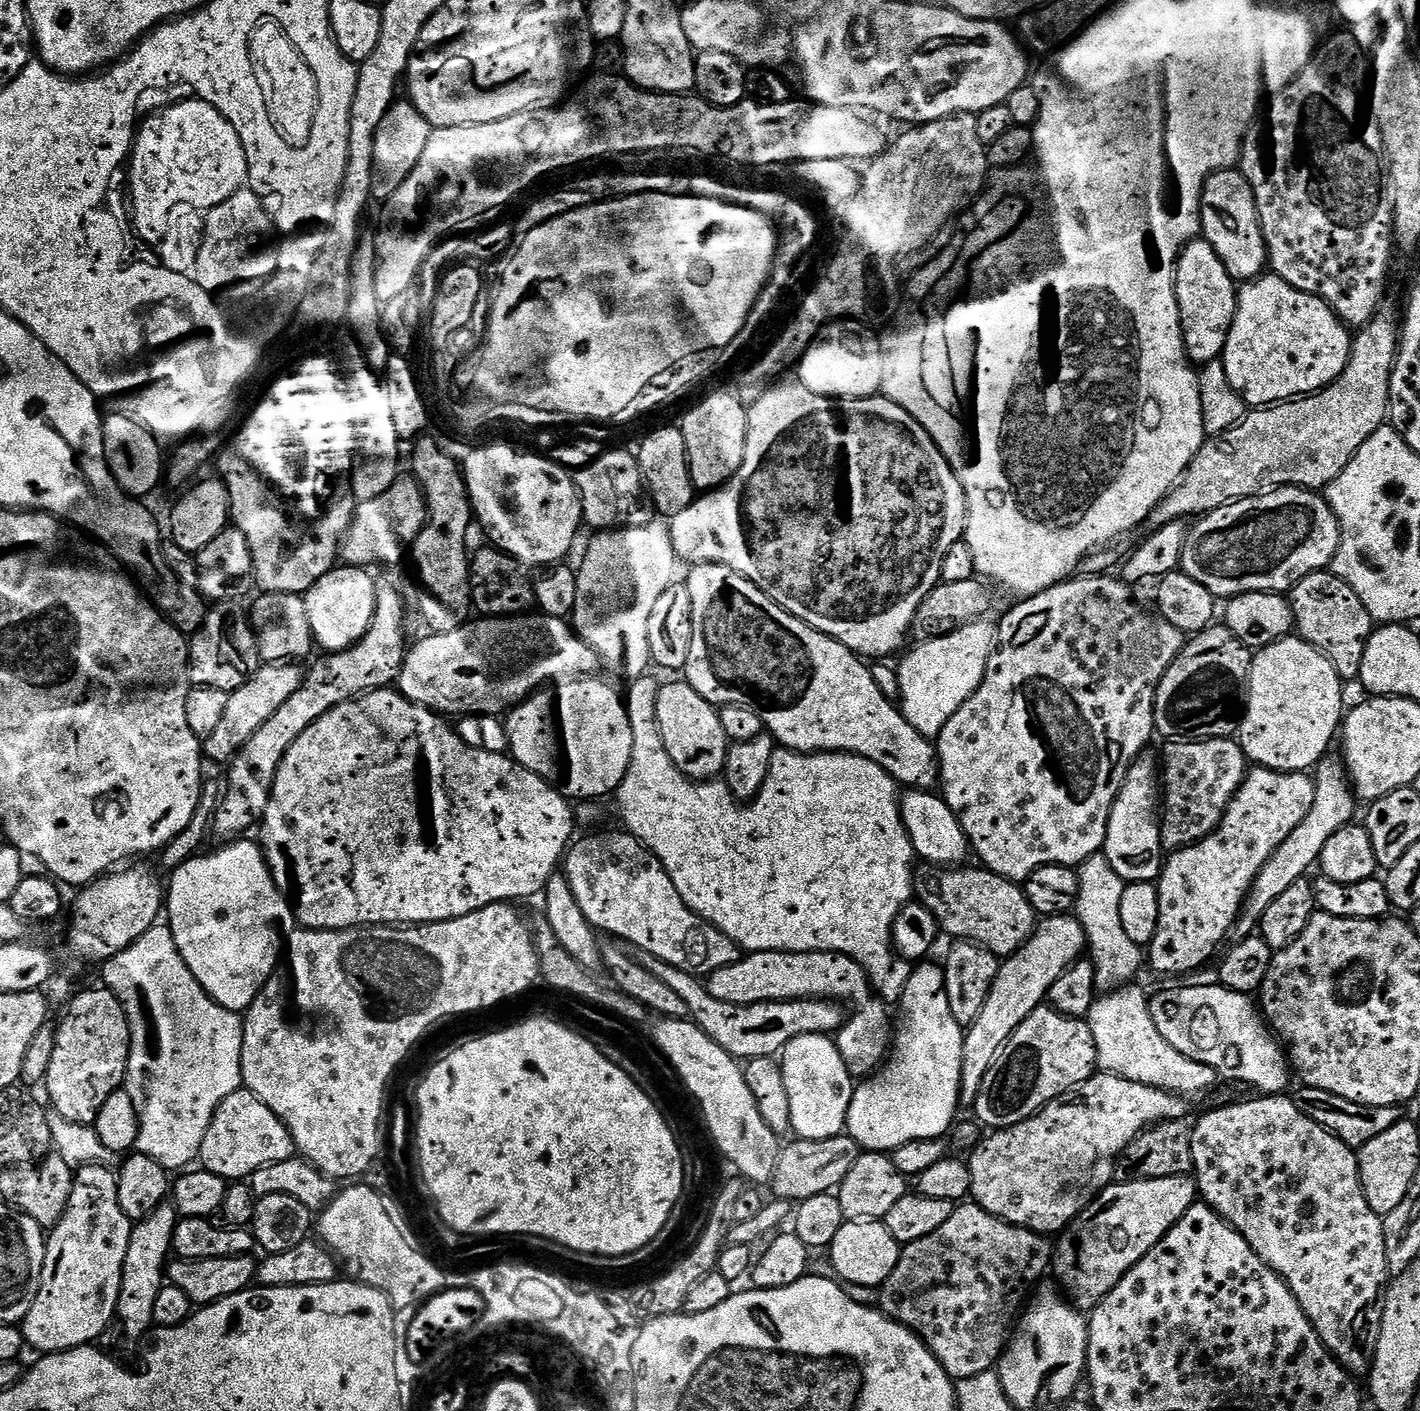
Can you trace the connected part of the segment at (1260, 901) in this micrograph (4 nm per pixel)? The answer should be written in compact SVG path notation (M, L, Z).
M1339 755L1324 756L1314 769L1314 779L1316 782L1314 806L1310 806L1310 814L1306 814L1302 823L1290 833L1290 838L1282 842L1282 846L1274 852L1266 866L1260 871L1255 883L1252 884L1252 891L1249 892L1248 899L1244 902L1242 915L1237 920L1234 929L1235 935L1238 934L1237 937L1253 935L1257 931L1262 914L1266 914L1266 906L1270 906L1270 902L1274 902L1278 894L1290 890L1294 882L1305 879L1309 875L1308 871L1317 867L1322 854L1322 846L1326 846L1326 842L1334 834L1338 834L1342 826L1351 824L1357 819L1358 797L1348 775L1348 765Z

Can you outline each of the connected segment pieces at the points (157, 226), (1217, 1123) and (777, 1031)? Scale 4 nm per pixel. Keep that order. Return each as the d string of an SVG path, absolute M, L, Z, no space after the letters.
M196 96L191 99L166 106L145 121L143 119L133 137L127 165L130 218L137 236L150 246L157 246L161 242L170 211L176 205L188 204L207 212L228 200L248 179L248 163L237 131L216 107Z
M1264 1094L1260 1100L1248 1100L1245 1104L1229 1102L1223 1106L1213 1107L1213 1112L1208 1112L1192 1128L1192 1172L1198 1189L1198 1196L1205 1204L1209 1204L1213 1210L1290 1286L1294 1298L1298 1298L1298 1306L1310 1318L1318 1338L1326 1346L1326 1350L1349 1374L1357 1377L1367 1377L1368 1371L1372 1368L1372 1359L1378 1350L1378 1334L1382 1322L1382 1310L1384 1309L1382 1297L1386 1292L1386 1285L1389 1283L1388 1264L1390 1258L1386 1254L1386 1238L1384 1237L1384 1222L1381 1216L1374 1210L1370 1210L1370 1202L1366 1202L1364 1187L1360 1181L1360 1161L1357 1153L1348 1145L1343 1144L1334 1134L1330 1134L1318 1122L1306 1118L1302 1110L1298 1110L1295 1099L1284 1094Z
M637 951L635 957L643 968L658 978L658 982L666 982L666 986L670 986L670 990L686 1002L688 1016L696 1025L740 1062L775 1057L799 1036L832 1036L839 1033L846 1023L845 1005L834 1000L772 1000L769 1004L722 1002L710 994L707 983L701 977L678 970L678 966L670 966L670 962L662 962L662 958L654 958L654 954L649 952Z

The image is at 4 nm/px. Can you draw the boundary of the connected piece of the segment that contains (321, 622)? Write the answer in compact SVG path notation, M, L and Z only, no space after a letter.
M337 566L331 572L327 572L310 590L303 593L306 602L306 615L310 617L310 630L312 639L317 645L324 647L325 653L345 652L350 646L354 646L370 630L376 606L376 576L371 571L351 566Z

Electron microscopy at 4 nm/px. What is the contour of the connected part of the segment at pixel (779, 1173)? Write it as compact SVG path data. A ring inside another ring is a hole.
M841 1134L825 1140L793 1139L793 1144L785 1143L777 1158L777 1168L773 1172L770 1183L771 1195L778 1200L799 1202L806 1198L814 1198L814 1194L835 1193L840 1183L850 1174L854 1162L862 1155L862 1149L854 1138Z

